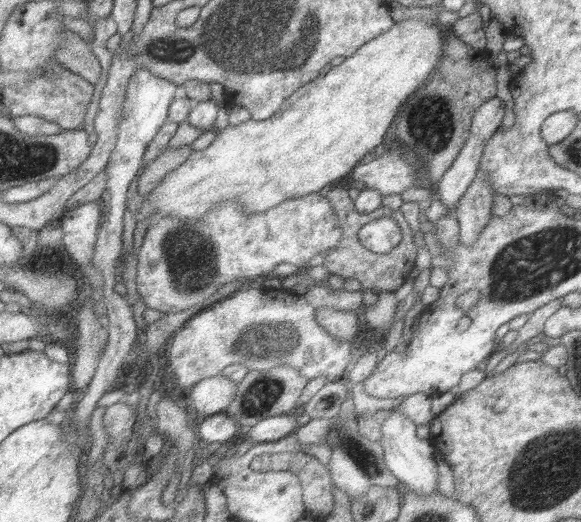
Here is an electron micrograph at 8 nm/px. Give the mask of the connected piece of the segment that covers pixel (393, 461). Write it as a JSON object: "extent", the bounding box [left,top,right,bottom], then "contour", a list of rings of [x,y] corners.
{"extent":[381,409,439,497],"contour":[[[391,409],[391,417],[385,423],[385,433],[383,433],[381,445],[385,449],[389,469],[393,471],[393,475],[399,477],[401,483],[405,483],[411,491],[417,491],[425,497],[435,497],[435,493],[439,491],[439,467],[437,467],[437,461],[433,459],[433,455],[439,449],[433,447],[431,439],[417,437],[417,429],[419,429],[419,423],[411,421],[401,409]]]}

